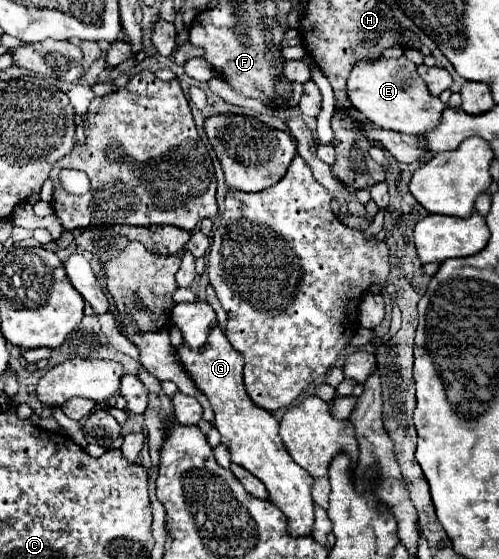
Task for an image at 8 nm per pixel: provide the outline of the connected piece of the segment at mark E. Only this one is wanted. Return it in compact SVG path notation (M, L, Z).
M406 57L360 61L350 73L348 97L354 109L358 109L374 125L406 135L430 133L430 129L438 127L438 119L444 111L444 103L426 89L426 83L416 73L416 65Z

